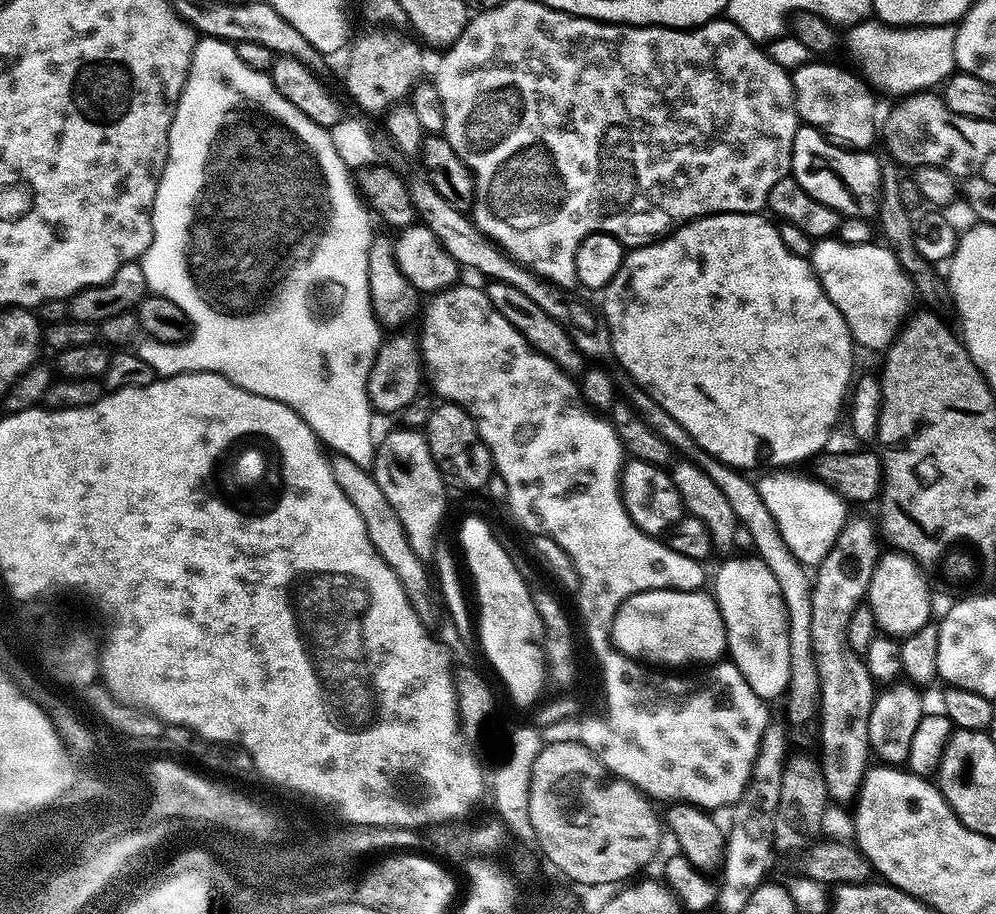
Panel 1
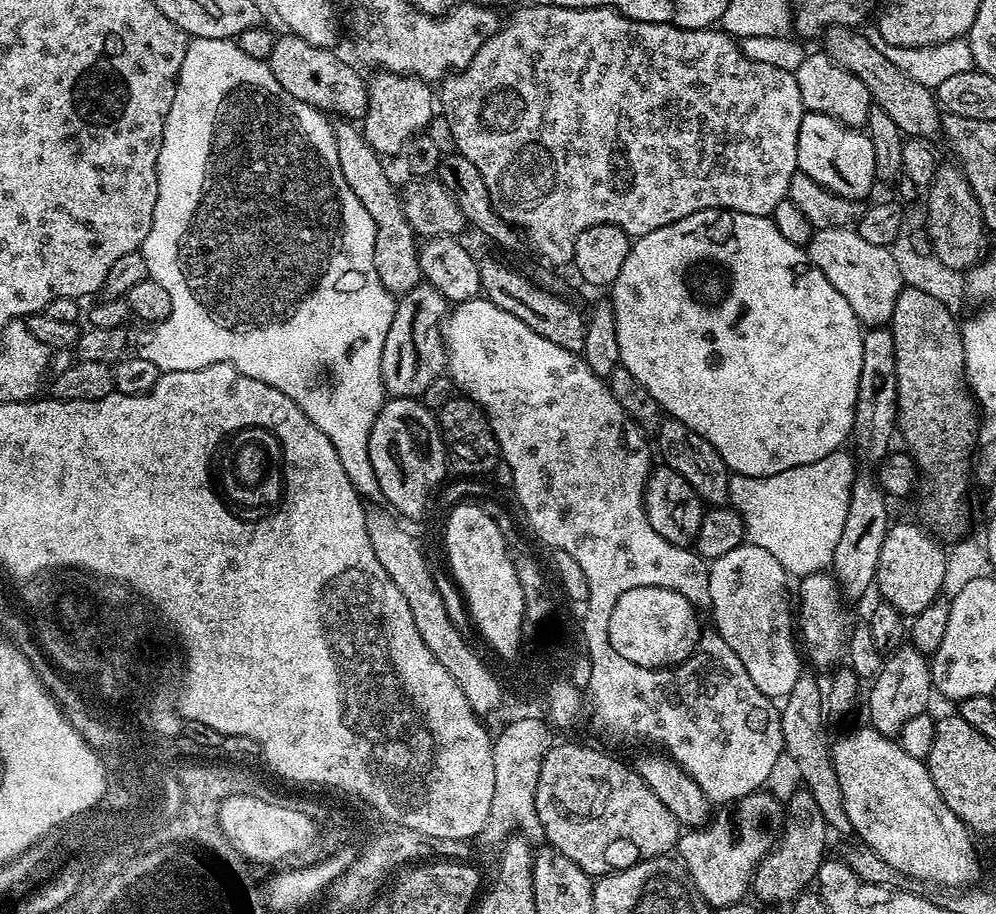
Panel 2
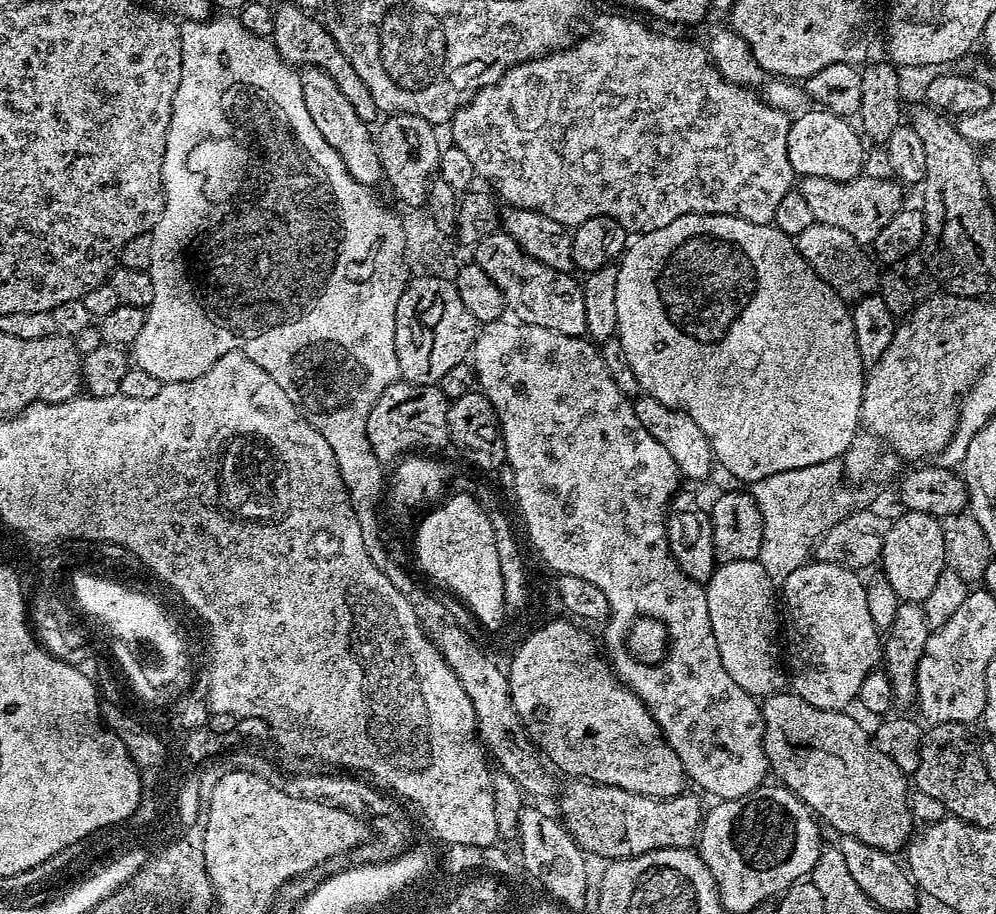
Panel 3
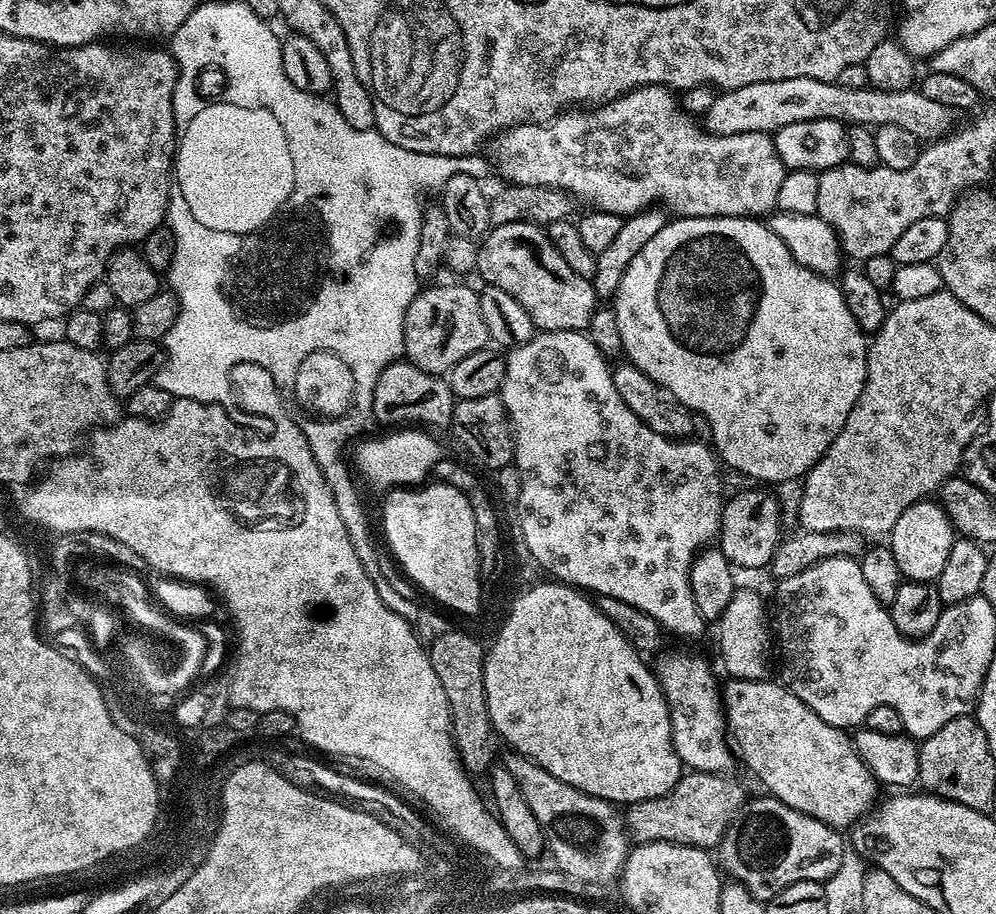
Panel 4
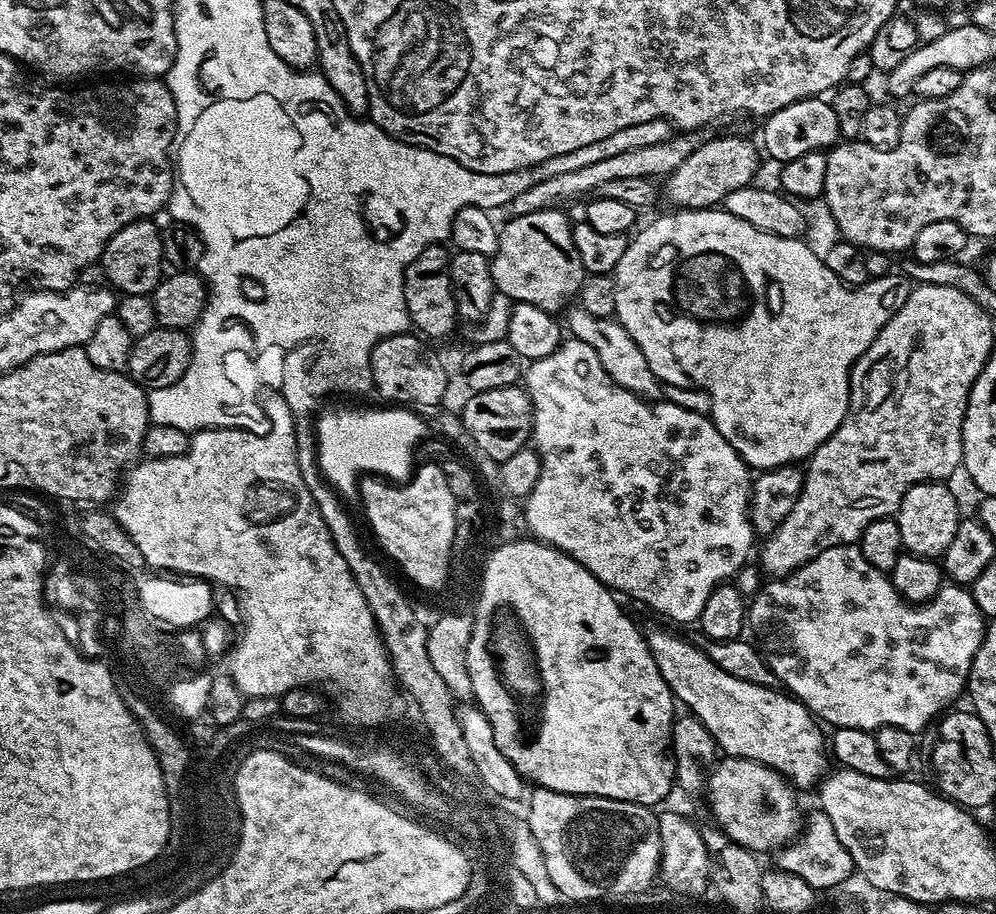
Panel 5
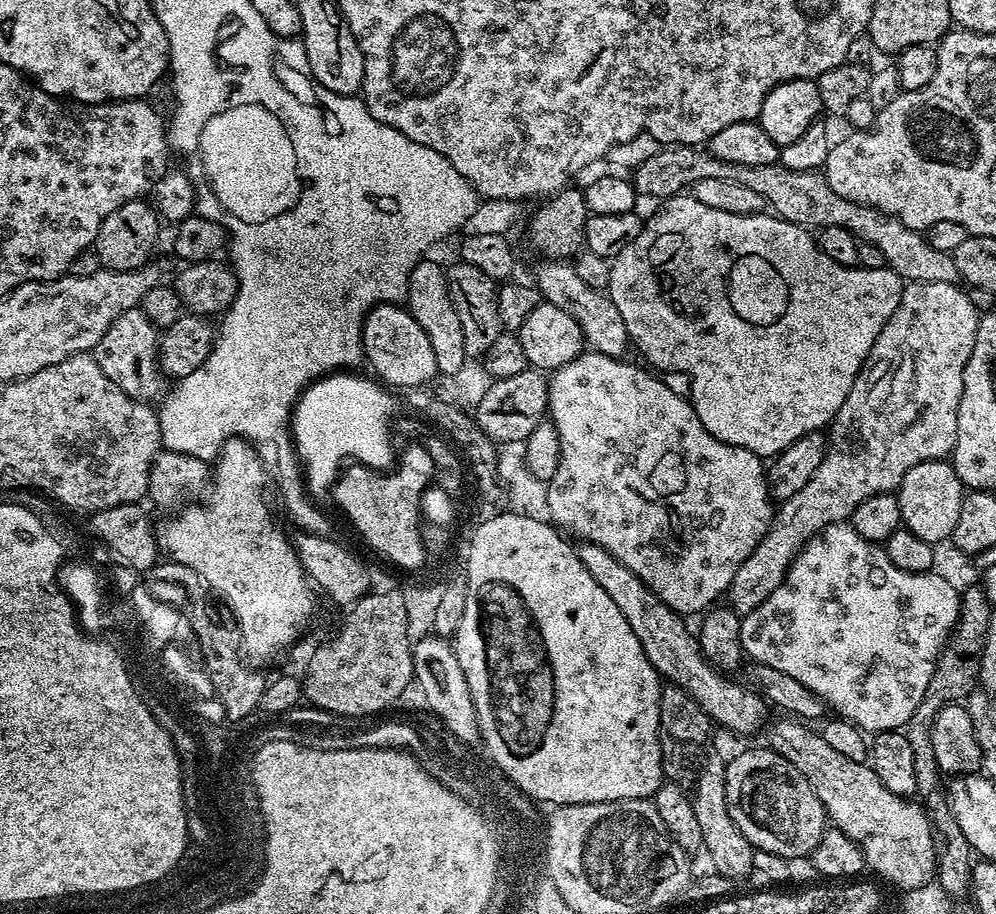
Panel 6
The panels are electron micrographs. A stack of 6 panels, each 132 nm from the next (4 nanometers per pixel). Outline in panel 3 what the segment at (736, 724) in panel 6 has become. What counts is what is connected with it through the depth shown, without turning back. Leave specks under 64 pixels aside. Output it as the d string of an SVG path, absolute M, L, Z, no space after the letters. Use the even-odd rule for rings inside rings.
M781 690L763 701L764 753L768 755L769 769L781 780L789 793L801 796L807 807L825 825L837 828L841 837L852 837L880 852L896 854L909 843L912 832L912 812L908 809L908 784L901 772L886 754L876 749L875 743L860 729L860 724L844 710L816 708L791 690Z

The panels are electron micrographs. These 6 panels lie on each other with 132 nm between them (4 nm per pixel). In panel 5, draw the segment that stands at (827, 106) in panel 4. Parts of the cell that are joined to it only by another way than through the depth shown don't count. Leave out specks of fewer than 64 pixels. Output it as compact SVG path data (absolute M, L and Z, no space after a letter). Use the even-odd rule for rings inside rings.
M686 130L674 134L666 142L655 146L639 147L637 150L626 150L611 158L602 158L602 162L594 162L590 166L582 166L582 170L570 170L567 174L554 174L554 178L546 178L546 182L538 182L530 186L530 190L522 190L518 198L506 205L509 217L522 214L534 214L543 208L552 208L562 204L562 200L570 200L580 196L583 192L593 193L595 188L602 186L602 182L611 182L613 178L638 178L651 176L664 178L678 168L706 139L705 133L700 130Z

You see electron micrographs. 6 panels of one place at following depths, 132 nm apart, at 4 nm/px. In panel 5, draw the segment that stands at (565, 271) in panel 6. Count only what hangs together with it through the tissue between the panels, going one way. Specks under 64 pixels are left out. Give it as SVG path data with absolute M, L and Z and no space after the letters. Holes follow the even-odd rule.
M579 306L569 307L566 312L567 316L567 331L569 328L572 331L569 333L575 339L586 342L594 350L594 354L598 354L598 362L602 366L602 370L606 370L606 374L610 374L610 378L615 384L649 402L661 399L660 379L650 370L650 362L646 362L646 354L642 354L642 350L638 350L638 342L634 342L634 338L630 338L630 334L626 334L626 330L620 325L619 320L611 316L596 318L594 314L588 314Z

